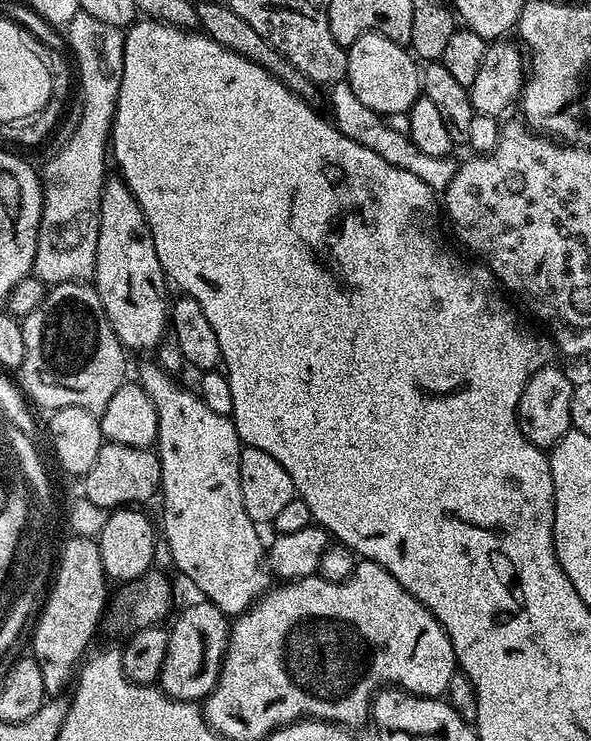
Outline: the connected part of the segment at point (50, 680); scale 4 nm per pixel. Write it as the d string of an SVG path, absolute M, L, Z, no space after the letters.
M73 535L71 539L61 552L59 549L58 563L47 589L48 601L45 602L44 609L43 604L39 609L40 617L39 612L35 617L36 629L32 632L30 648L30 654L38 662L38 670L42 670L44 691L52 698L59 697L59 692L68 683L73 683L78 665L89 651L88 643L95 638L96 627L99 624L101 627L105 619L106 605L110 600L110 581L104 574L99 543L86 536Z

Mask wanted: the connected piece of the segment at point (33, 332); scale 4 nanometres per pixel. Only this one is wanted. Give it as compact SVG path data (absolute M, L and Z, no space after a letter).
M91 283L51 285L41 304L30 311L28 316L23 317L22 342L26 346L26 354L22 358L22 366L18 369L21 380L19 383L27 399L36 408L38 406L55 410L66 406L78 406L87 412L99 414L103 412L106 402L114 398L114 390L118 390L118 386L126 382L124 376L126 349L114 334L106 318L106 310L102 310L102 302Z

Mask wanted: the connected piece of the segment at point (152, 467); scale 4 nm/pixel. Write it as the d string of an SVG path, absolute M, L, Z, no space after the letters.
M105 442L94 458L94 466L83 477L83 495L94 506L115 510L125 506L143 505L143 500L154 497L160 490L160 458L147 448L131 448Z

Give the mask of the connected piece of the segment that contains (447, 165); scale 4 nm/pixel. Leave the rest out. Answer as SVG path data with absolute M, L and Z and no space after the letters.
M346 82L331 85L327 92L328 104L332 107L330 119L339 132L346 134L346 138L366 146L366 150L374 150L374 154L386 158L386 162L390 162L390 166L410 170L410 174L422 178L422 182L426 182L426 186L430 186L432 191L437 194L443 193L444 189L450 186L458 167L457 161L452 161L451 155L431 156L430 154L422 154L422 150L418 150L418 146L414 146L414 142L408 139L401 129L399 132L398 129L391 128L388 125L391 123L381 113L370 110L370 106L358 102L358 98L352 93L352 87Z

